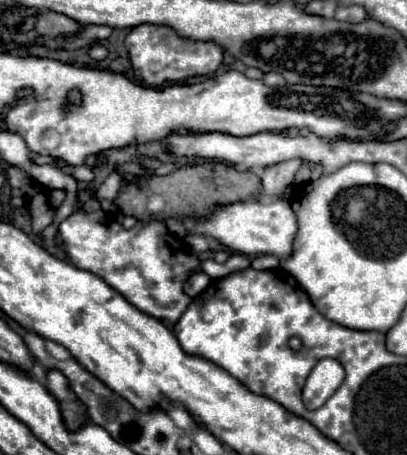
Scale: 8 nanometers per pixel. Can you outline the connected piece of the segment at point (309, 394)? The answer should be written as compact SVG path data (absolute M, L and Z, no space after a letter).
M325 358L317 362L317 366L311 370L303 388L305 406L311 410L323 406L325 400L341 386L343 378L345 378L343 366L337 360Z

